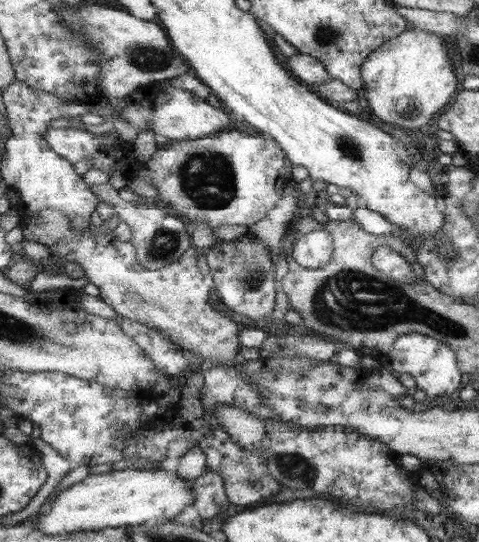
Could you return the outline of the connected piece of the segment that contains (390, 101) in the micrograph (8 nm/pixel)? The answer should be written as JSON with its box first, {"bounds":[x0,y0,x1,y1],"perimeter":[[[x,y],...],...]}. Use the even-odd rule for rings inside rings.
{"bounds":[362,28,459,130],"perimeter":[[[408,28],[405,32],[402,32],[399,36],[392,38],[390,41],[387,41],[385,45],[379,47],[373,54],[370,54],[367,57],[367,60],[362,64],[362,77],[364,80],[364,87],[362,88],[362,92],[366,102],[371,109],[371,113],[375,115],[383,122],[387,122],[387,124],[397,124],[397,126],[403,126],[405,130],[407,128],[423,128],[426,126],[427,122],[441,110],[441,108],[445,108],[449,102],[453,102],[453,94],[459,90],[459,80],[457,80],[457,74],[453,72],[453,61],[449,59],[449,55],[447,54],[447,48],[445,48],[445,44],[447,44],[447,40],[442,37],[441,34],[431,34],[426,30],[419,30],[418,28],[411,29]]]}

